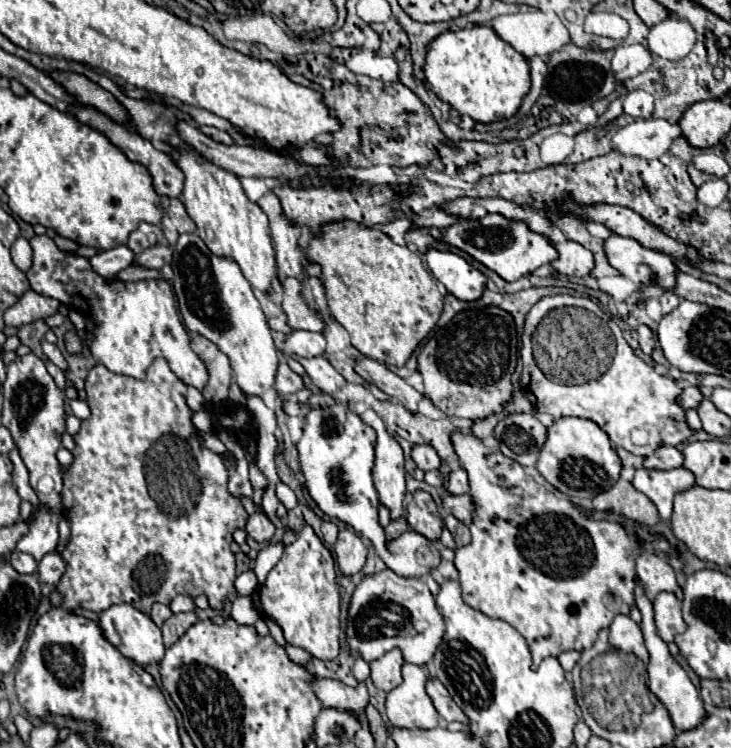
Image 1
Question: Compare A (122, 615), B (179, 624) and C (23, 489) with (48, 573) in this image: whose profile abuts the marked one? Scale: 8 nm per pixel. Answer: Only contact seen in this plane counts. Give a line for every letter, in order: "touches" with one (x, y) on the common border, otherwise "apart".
A: apart
B: apart
C: apart

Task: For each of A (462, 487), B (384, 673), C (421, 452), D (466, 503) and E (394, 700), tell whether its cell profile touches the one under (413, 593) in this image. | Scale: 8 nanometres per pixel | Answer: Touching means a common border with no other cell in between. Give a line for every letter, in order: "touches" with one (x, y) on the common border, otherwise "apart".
A: apart
B: touches (389, 650)
C: apart
D: apart
E: touches (417, 664)

